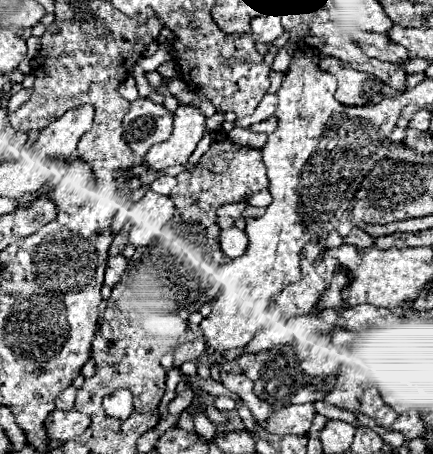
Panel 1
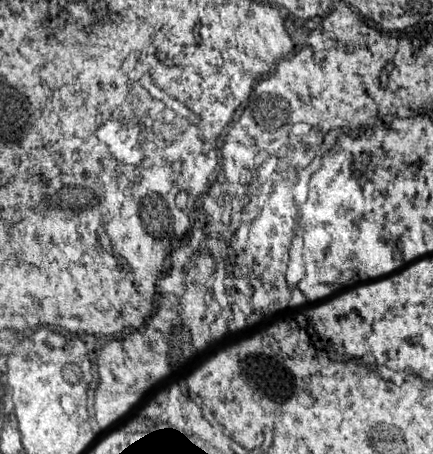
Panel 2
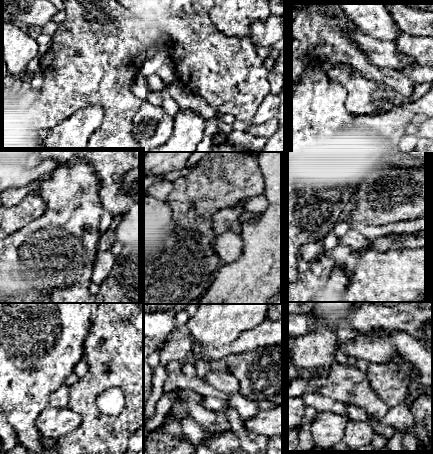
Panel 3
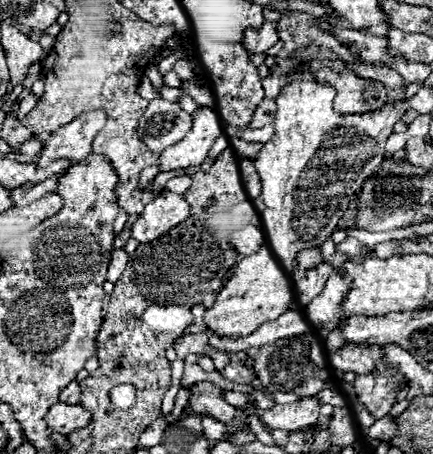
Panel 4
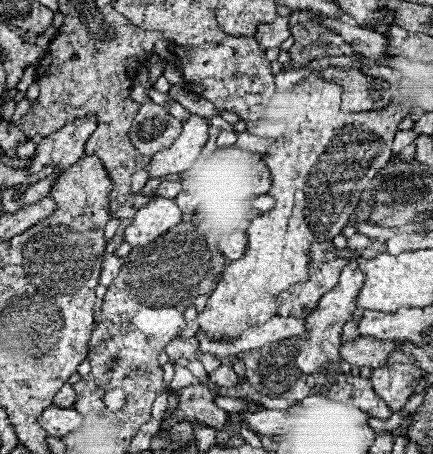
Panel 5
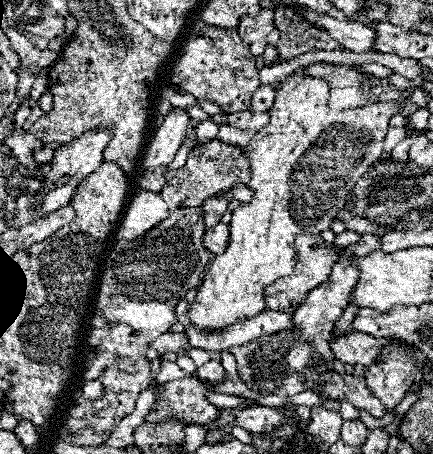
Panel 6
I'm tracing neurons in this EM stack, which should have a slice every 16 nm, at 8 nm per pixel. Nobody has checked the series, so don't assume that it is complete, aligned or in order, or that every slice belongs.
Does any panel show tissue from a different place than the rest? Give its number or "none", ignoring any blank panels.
2

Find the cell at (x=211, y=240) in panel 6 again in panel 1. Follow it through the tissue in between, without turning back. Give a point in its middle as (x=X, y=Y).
(x=234, y=241)

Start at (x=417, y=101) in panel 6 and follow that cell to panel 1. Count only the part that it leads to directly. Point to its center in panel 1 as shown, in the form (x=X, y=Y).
(x=316, y=159)

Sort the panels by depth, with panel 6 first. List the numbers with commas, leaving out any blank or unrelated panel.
6, 5, 4, 3, 1

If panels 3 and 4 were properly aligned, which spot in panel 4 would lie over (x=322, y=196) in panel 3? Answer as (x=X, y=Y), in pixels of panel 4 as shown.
(x=320, y=203)

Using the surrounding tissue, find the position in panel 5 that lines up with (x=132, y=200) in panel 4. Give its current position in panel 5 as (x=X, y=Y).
(x=123, y=204)

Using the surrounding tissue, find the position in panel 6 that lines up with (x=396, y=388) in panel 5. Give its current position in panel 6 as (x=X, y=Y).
(x=390, y=385)

